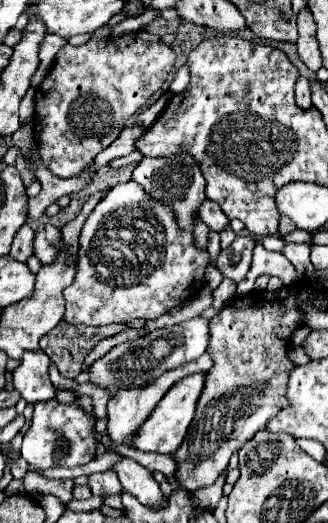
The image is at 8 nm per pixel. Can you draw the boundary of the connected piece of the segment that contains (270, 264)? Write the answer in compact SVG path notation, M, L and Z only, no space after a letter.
M256 242L254 248L254 258L252 258L252 268L248 272L248 276L238 284L238 296L248 294L254 288L254 280L260 274L268 274L268 276L278 276L286 286L294 284L298 280L296 268L292 266L290 260L286 260L286 256L282 252L270 252L262 246L262 242Z

